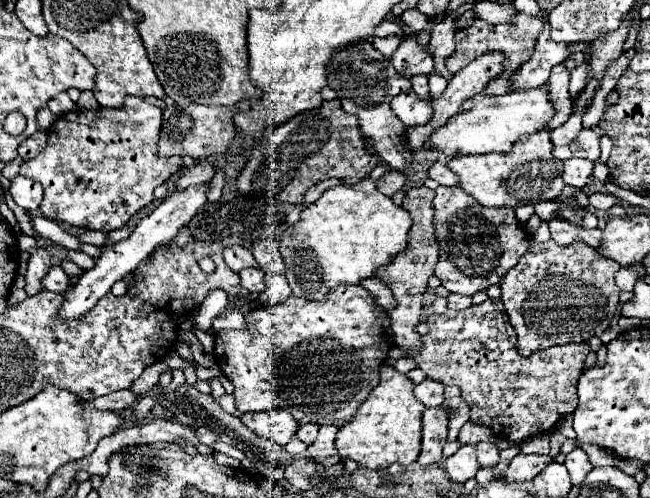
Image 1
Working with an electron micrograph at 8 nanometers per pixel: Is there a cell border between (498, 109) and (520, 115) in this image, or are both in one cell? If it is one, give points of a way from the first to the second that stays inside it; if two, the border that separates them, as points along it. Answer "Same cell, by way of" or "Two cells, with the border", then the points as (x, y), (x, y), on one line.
Same cell, by way of (509, 115)

